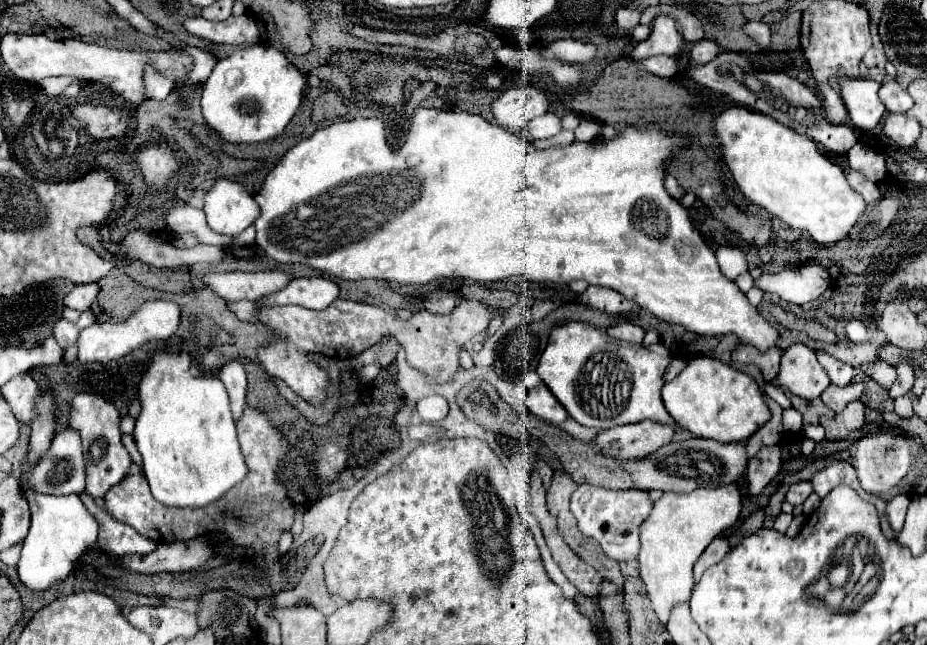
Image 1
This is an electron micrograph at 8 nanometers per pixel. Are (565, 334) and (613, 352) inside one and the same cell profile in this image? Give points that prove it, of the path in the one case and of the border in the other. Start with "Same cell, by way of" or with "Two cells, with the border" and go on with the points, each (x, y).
Same cell, by way of (569, 354), (601, 347)

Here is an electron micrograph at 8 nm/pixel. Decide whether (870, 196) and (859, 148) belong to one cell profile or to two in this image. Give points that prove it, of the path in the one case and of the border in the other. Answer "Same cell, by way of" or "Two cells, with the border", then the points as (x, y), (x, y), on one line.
Two cells, with the border (847, 167), (855, 169), (860, 173), (863, 173), (864, 177), (867, 177), (870, 181), (872, 181), (872, 183), (882, 185)

